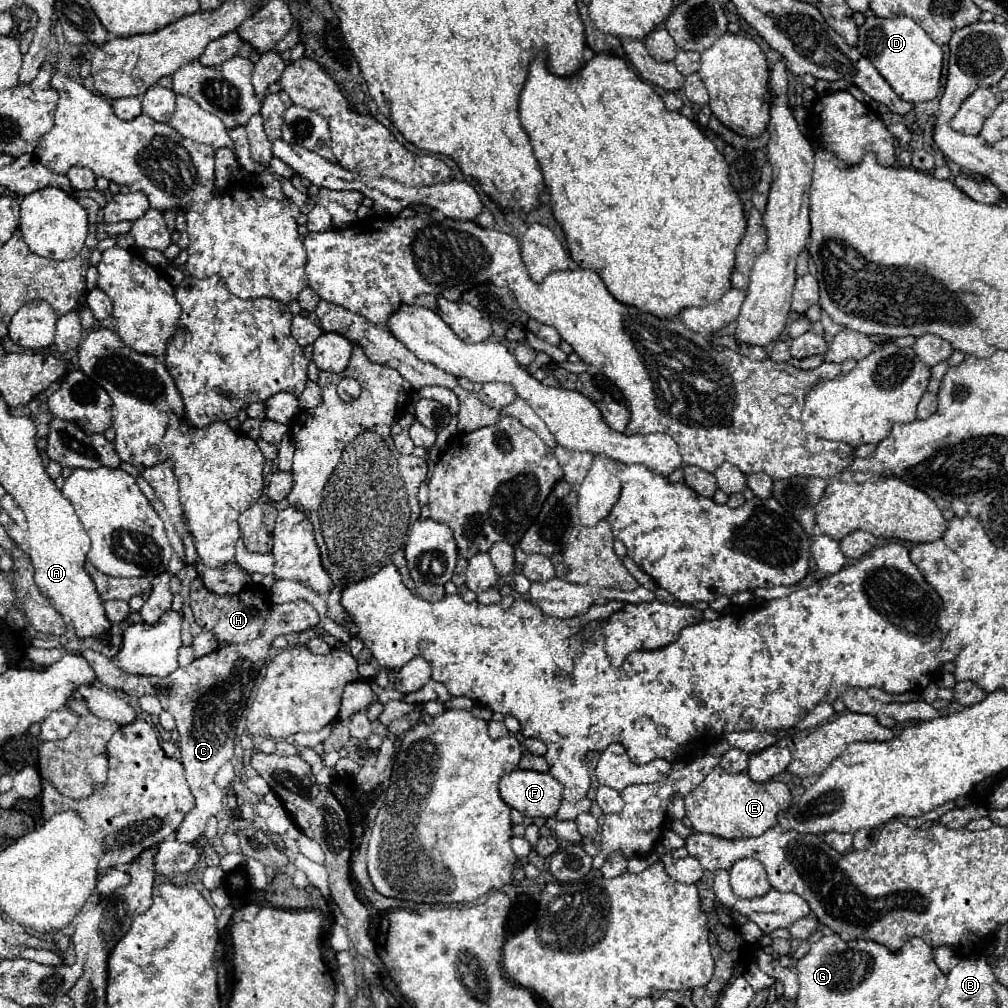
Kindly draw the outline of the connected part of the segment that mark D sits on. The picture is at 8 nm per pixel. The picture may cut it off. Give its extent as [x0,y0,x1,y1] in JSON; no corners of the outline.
[856,16,943,104]

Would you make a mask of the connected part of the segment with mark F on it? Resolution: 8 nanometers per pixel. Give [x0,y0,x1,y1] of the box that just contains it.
[498,770,562,816]

